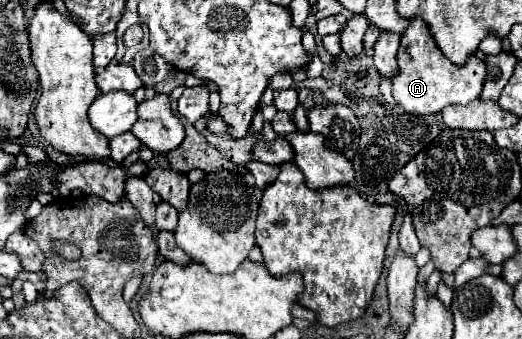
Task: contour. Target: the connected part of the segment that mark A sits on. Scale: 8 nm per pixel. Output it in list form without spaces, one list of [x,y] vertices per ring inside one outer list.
[[[413,18],[409,20],[409,28],[407,32],[401,36],[401,46],[399,46],[399,54],[397,54],[397,62],[399,62],[399,76],[393,78],[393,98],[395,102],[405,108],[407,112],[411,114],[417,114],[417,116],[429,116],[429,114],[437,114],[441,112],[445,106],[451,106],[451,104],[469,104],[473,100],[477,100],[481,96],[481,90],[483,90],[483,84],[487,80],[487,66],[483,60],[479,60],[477,56],[471,56],[467,60],[467,66],[459,68],[455,66],[453,62],[449,62],[443,52],[435,46],[425,22],[421,18]]]

